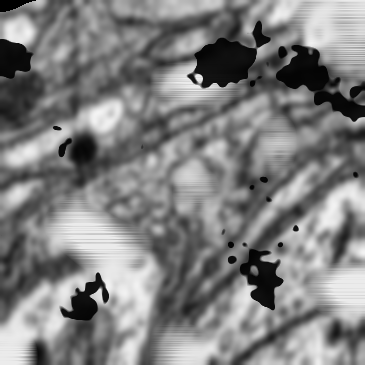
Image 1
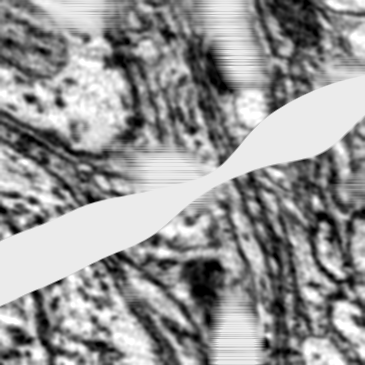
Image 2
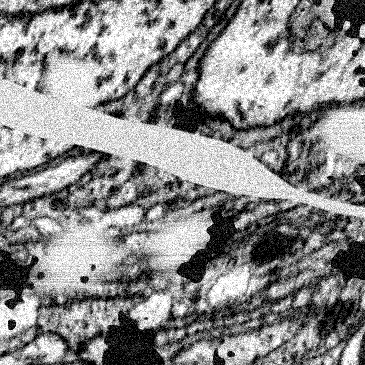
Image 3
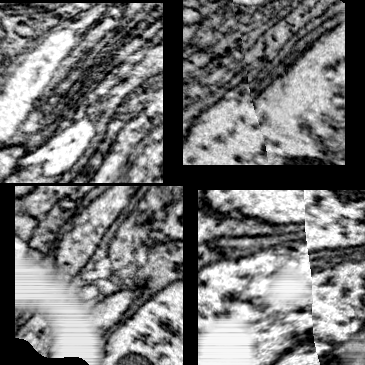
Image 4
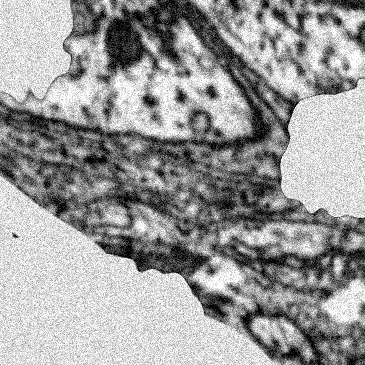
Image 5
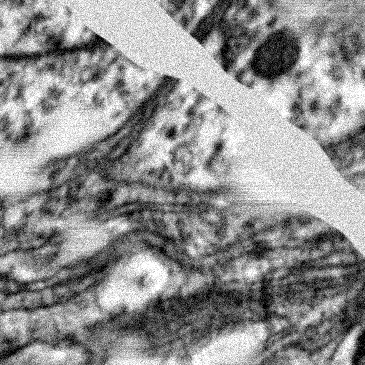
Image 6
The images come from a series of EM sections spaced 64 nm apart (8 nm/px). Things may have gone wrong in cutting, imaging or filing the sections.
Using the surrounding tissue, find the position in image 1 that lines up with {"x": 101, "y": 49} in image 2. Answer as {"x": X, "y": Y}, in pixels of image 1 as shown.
{"x": 84, "y": 272}

